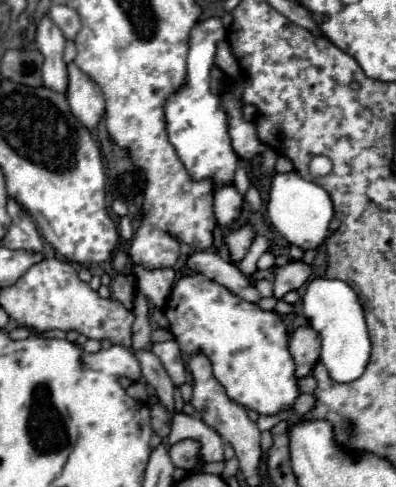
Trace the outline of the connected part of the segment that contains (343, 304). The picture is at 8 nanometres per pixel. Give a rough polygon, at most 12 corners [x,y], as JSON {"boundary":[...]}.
{"boundary":[[318,276],[302,308],[336,382],[370,358],[362,304],[350,284]]}

